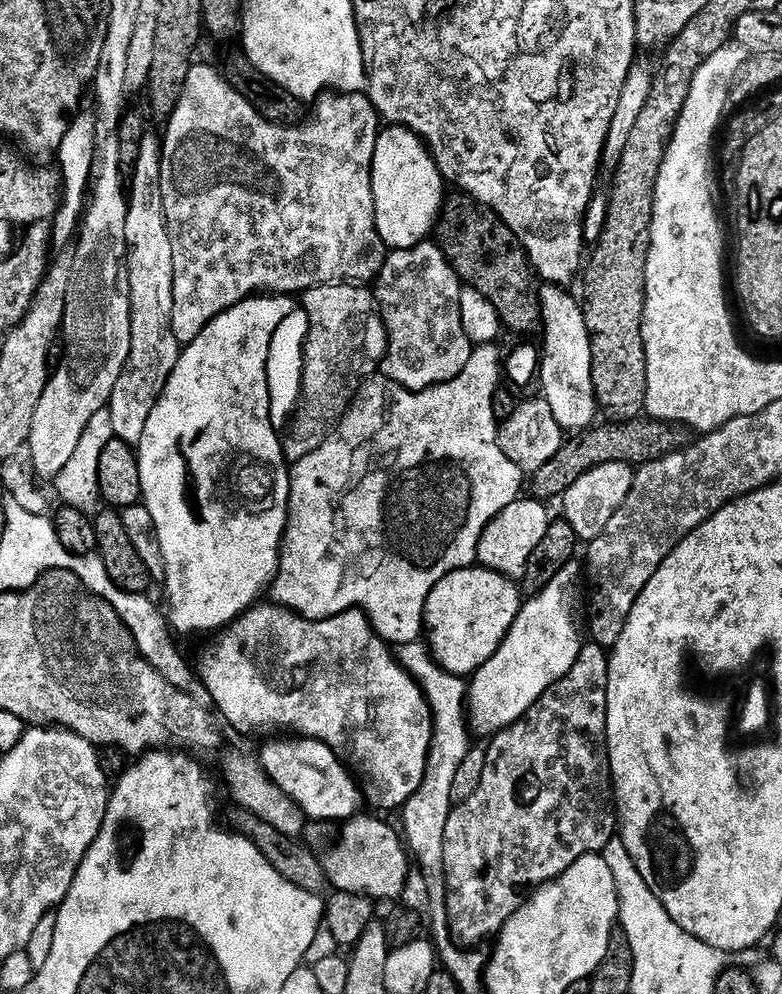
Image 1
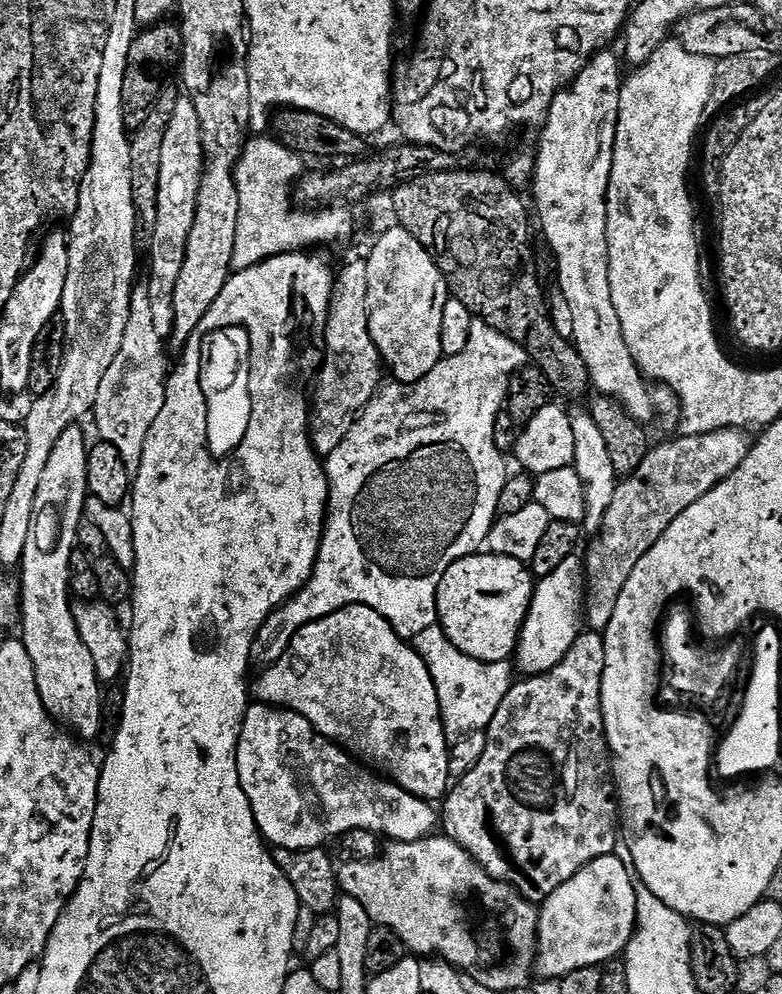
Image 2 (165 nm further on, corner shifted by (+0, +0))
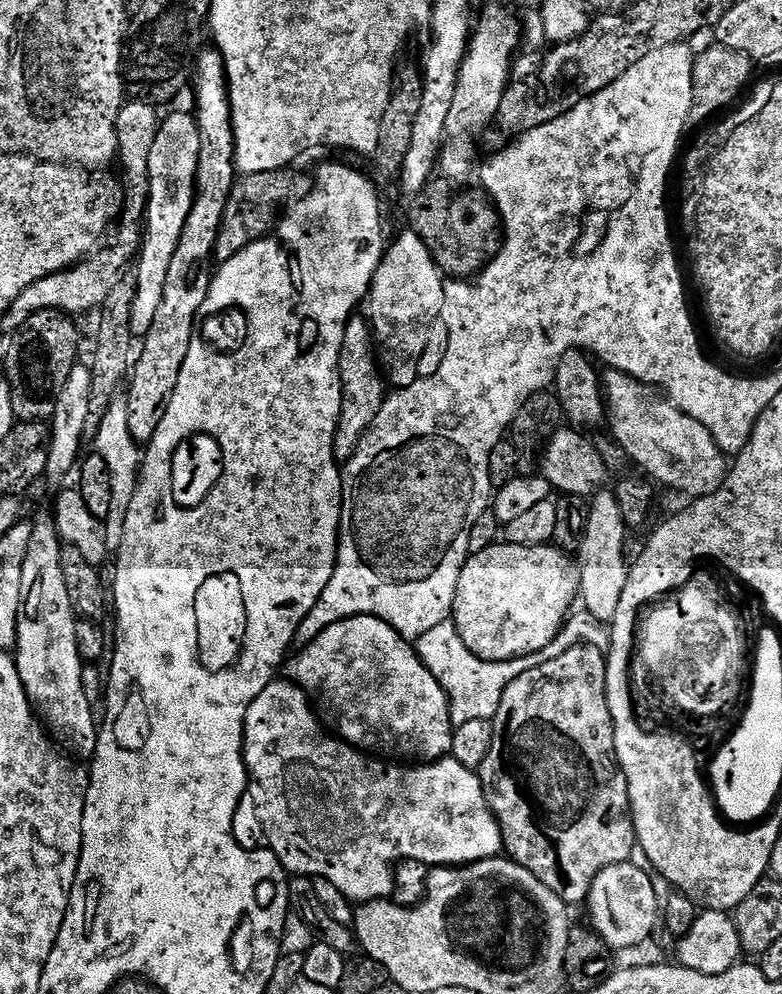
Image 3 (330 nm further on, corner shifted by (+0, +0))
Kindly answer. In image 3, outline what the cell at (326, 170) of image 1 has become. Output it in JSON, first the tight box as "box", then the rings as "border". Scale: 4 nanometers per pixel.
{"box":[130,112,200,338],"border":[[[172,112],[160,121],[158,138],[154,138],[154,147],[150,152],[148,167],[148,211],[146,213],[146,231],[142,237],[142,247],[138,253],[140,266],[134,273],[136,282],[136,297],[134,310],[130,314],[132,335],[142,338],[150,330],[154,322],[154,314],[162,303],[162,290],[166,282],[166,272],[170,270],[170,262],[174,259],[176,244],[180,240],[180,231],[184,228],[184,220],[188,217],[190,207],[190,178],[195,177],[198,170],[198,150],[200,149],[200,132],[195,123],[190,122],[190,116],[184,112]]]}

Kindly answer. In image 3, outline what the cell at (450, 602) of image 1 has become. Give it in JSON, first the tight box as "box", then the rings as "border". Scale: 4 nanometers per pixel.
{"box":[450,542,577,662],"border":[[[497,542],[480,552],[471,553],[464,563],[464,569],[460,571],[458,578],[450,619],[462,642],[466,642],[466,646],[478,658],[490,662],[517,660],[550,645],[565,625],[573,607],[572,599],[575,601],[577,596],[577,565],[569,553],[547,544],[518,546]]]}

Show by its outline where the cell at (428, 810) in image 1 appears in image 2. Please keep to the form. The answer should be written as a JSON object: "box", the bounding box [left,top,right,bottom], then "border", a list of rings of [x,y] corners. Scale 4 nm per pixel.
{"box":[414,623,513,742],"border":[[[439,623],[422,630],[422,634],[416,636],[414,647],[422,662],[426,662],[426,670],[430,670],[448,741],[455,742],[466,738],[466,734],[487,730],[494,714],[498,714],[498,706],[502,706],[502,698],[506,698],[506,694],[512,689],[513,665],[508,662],[483,664],[462,654],[462,650],[458,650],[458,646],[454,646],[454,642],[446,638]]]}

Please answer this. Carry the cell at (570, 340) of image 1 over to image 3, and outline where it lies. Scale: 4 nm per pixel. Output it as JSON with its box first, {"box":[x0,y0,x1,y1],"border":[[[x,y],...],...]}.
{"box":[576,490,630,624],"border":[[[610,490],[597,492],[589,505],[587,532],[582,540],[582,546],[576,553],[576,565],[581,605],[603,624],[611,623],[614,614],[617,613],[622,590],[628,581],[630,568],[624,556],[626,535],[628,529],[615,493]]]}

